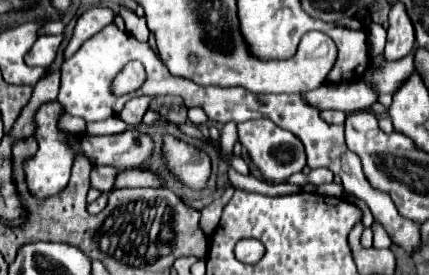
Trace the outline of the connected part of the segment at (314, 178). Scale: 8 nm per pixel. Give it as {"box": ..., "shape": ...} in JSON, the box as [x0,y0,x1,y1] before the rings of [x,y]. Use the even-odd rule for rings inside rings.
{"box":[306,168,332,184],"shape":[[[314,168],[310,174],[306,174],[306,184],[324,184],[324,182],[332,182],[332,172],[328,168]]]}

